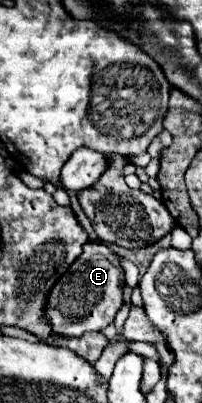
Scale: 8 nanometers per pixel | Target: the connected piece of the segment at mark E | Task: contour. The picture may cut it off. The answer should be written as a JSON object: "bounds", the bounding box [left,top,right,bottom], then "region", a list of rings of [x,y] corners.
{"bounds":[44,241,126,363],"region":[[[88,241],[82,249],[82,255],[68,267],[68,271],[58,279],[58,283],[48,293],[44,315],[50,323],[52,333],[60,333],[60,335],[52,335],[48,343],[68,347],[74,353],[82,355],[86,361],[96,363],[108,339],[102,333],[88,333],[88,331],[104,331],[114,321],[114,315],[124,305],[122,299],[124,283],[126,283],[124,269],[120,265],[118,255],[106,243]]]}

